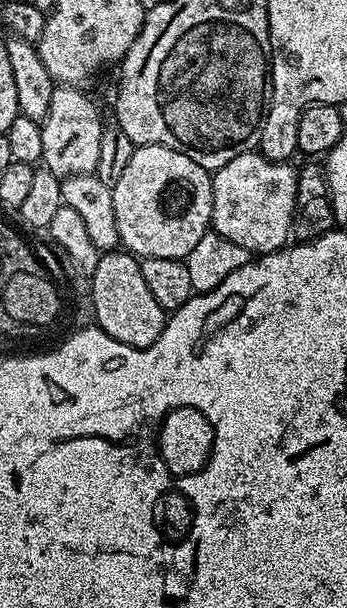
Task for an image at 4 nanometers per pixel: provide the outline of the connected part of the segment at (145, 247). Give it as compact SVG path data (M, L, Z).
M143 144L135 147L124 174L112 186L112 206L116 208L116 230L121 247L138 258L172 258L185 260L196 242L211 231L212 176L204 166L192 162L188 154L180 154L168 146Z

